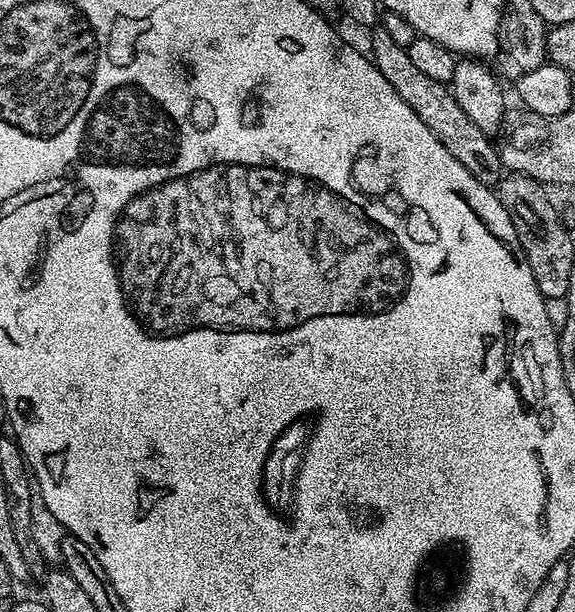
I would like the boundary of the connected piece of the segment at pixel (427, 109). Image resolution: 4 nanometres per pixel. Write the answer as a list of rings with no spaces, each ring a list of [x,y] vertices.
[[[379,24],[372,28],[372,32],[371,59],[388,84],[395,88],[396,94],[416,112],[424,124],[427,124],[433,135],[460,164],[464,164],[478,179],[485,182],[493,181],[501,173],[502,165],[499,149],[490,144],[489,135],[477,128],[476,124],[461,111],[453,91],[445,83],[429,79],[427,75],[413,66],[408,59],[405,47],[396,44],[396,40],[388,35],[387,29]]]

